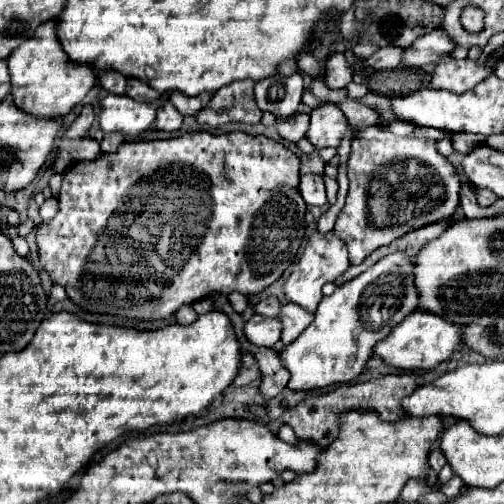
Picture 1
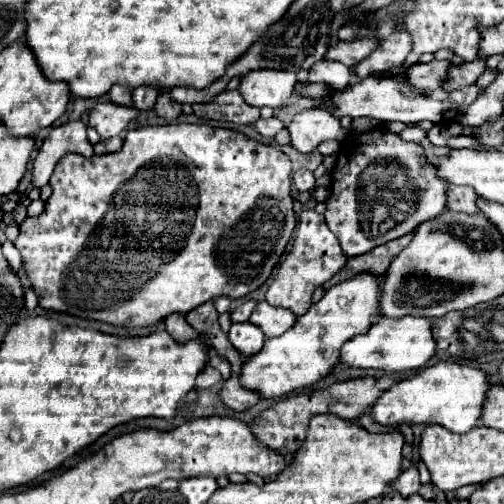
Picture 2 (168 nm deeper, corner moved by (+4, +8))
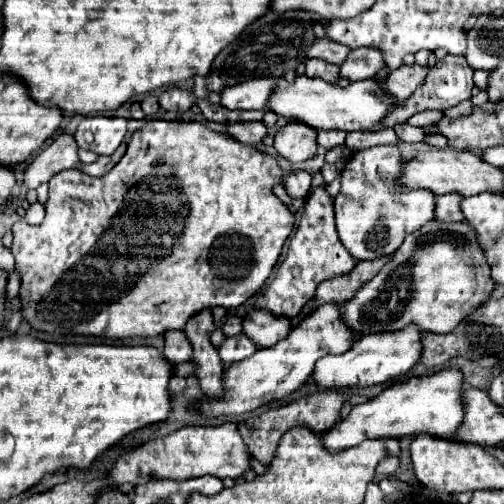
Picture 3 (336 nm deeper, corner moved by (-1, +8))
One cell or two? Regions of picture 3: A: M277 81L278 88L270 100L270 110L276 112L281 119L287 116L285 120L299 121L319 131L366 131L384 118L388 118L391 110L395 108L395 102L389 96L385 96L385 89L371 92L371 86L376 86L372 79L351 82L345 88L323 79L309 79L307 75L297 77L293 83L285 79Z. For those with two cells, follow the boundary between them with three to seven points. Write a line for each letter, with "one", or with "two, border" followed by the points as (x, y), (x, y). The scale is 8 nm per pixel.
A: one

